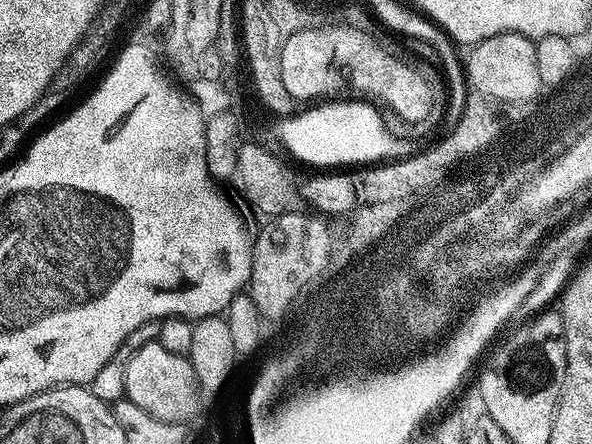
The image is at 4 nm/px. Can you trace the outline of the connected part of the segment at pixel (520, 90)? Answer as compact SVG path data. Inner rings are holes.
M499 33L493 37L479 41L471 46L468 53L468 81L473 90L487 95L501 97L524 97L533 102L540 96L540 80L538 79L538 62L534 60L535 40L524 37L520 33Z

